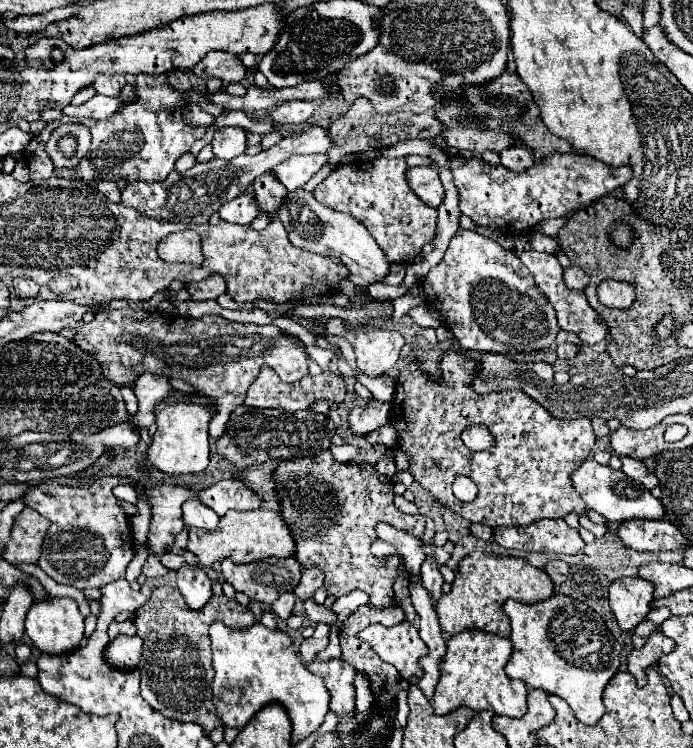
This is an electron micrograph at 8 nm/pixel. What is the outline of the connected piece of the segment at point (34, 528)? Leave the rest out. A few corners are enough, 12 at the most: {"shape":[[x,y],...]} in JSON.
{"shape":[[29,506],[3,550],[9,564],[37,564],[51,522]]}

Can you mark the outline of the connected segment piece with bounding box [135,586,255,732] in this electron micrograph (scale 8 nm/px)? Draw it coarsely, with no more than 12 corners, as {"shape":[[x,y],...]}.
{"shape":[[155,588],[135,612],[141,696],[163,716],[223,726],[211,704],[213,620],[255,622],[211,596]]}

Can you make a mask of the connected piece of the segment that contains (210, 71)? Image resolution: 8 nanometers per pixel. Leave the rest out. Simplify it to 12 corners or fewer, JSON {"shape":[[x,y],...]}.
{"shape":[[209,52],[193,72],[241,82],[245,66],[231,52]]}

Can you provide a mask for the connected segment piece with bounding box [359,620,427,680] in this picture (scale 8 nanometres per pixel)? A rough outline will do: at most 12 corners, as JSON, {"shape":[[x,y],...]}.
{"shape":[[403,620],[359,632],[403,680],[423,676],[419,630]]}

